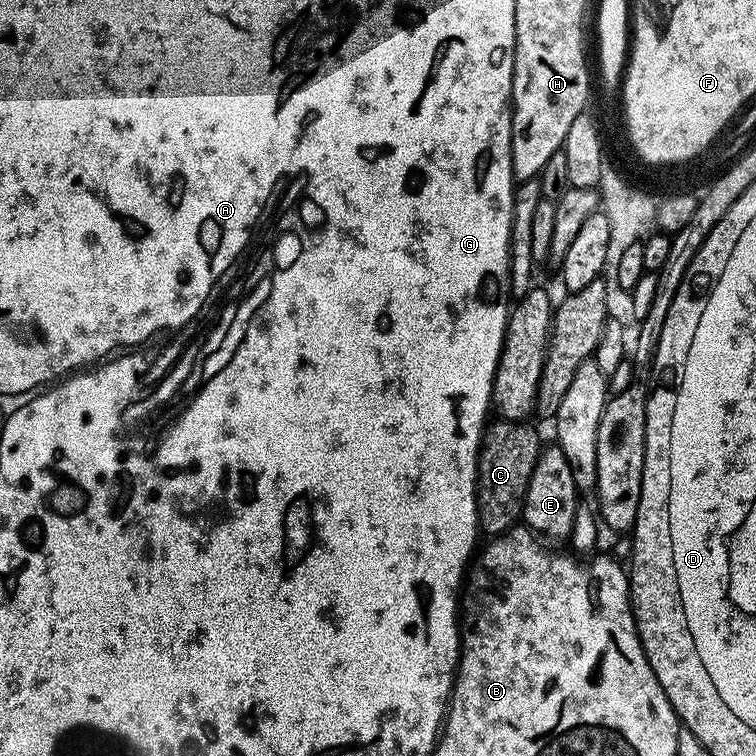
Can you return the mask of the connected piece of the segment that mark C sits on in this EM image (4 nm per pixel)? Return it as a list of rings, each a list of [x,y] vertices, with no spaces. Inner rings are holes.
[[[496,418],[485,427],[476,463],[476,510],[480,513],[479,531],[488,532],[489,537],[508,531],[521,519],[524,511],[530,474],[534,474],[542,447],[539,434],[530,425]]]

